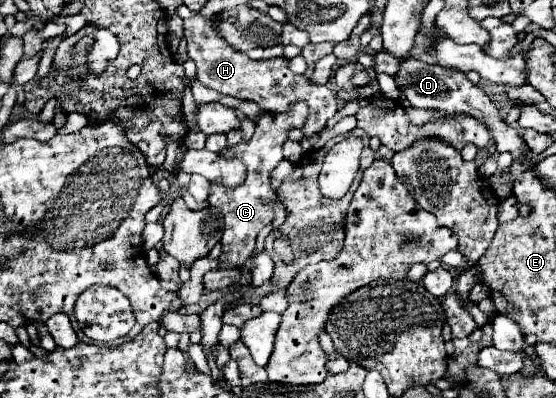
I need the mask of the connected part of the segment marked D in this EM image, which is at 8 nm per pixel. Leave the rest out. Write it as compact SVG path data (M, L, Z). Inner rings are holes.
M404 57L400 61L400 69L394 75L394 81L398 85L398 91L406 97L404 101L412 107L430 107L430 109L440 109L446 113L466 113L470 117L476 117L480 123L490 127L490 135L496 143L496 151L510 151L514 155L514 159L526 155L526 145L522 141L522 137L518 135L518 131L514 127L508 127L502 117L500 111L496 109L496 105L488 99L488 95L484 95L484 91L470 83L466 79L466 75L458 69L452 67L440 67L440 65L430 65L422 59L416 57Z

